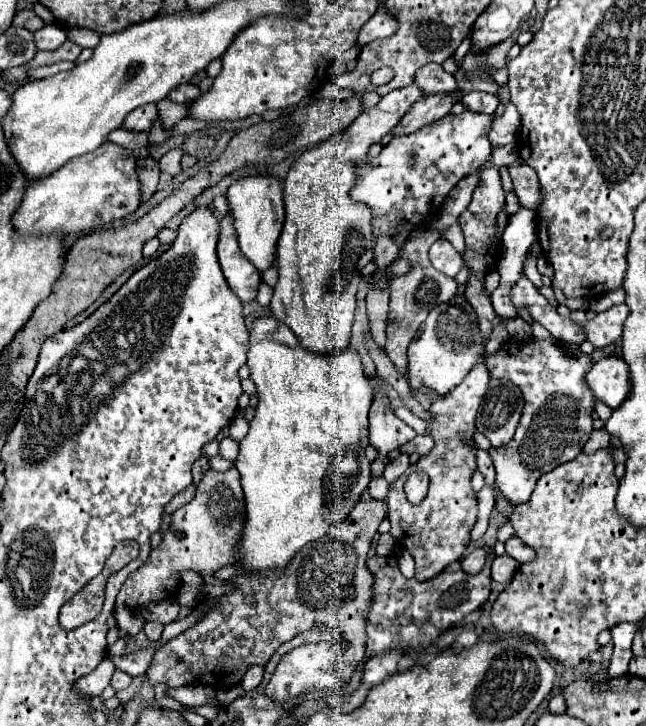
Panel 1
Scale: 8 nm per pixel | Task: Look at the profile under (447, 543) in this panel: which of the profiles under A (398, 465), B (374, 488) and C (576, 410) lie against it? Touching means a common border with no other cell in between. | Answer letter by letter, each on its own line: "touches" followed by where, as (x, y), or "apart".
A: touches (400, 475)
B: touches (387, 492)
C: touches (486, 368)

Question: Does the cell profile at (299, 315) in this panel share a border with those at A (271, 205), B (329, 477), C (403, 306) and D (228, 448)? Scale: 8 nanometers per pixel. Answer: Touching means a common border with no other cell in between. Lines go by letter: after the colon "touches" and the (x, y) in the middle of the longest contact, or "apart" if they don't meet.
A: touches (283, 222)
B: touches (300, 341)
C: apart
D: apart

